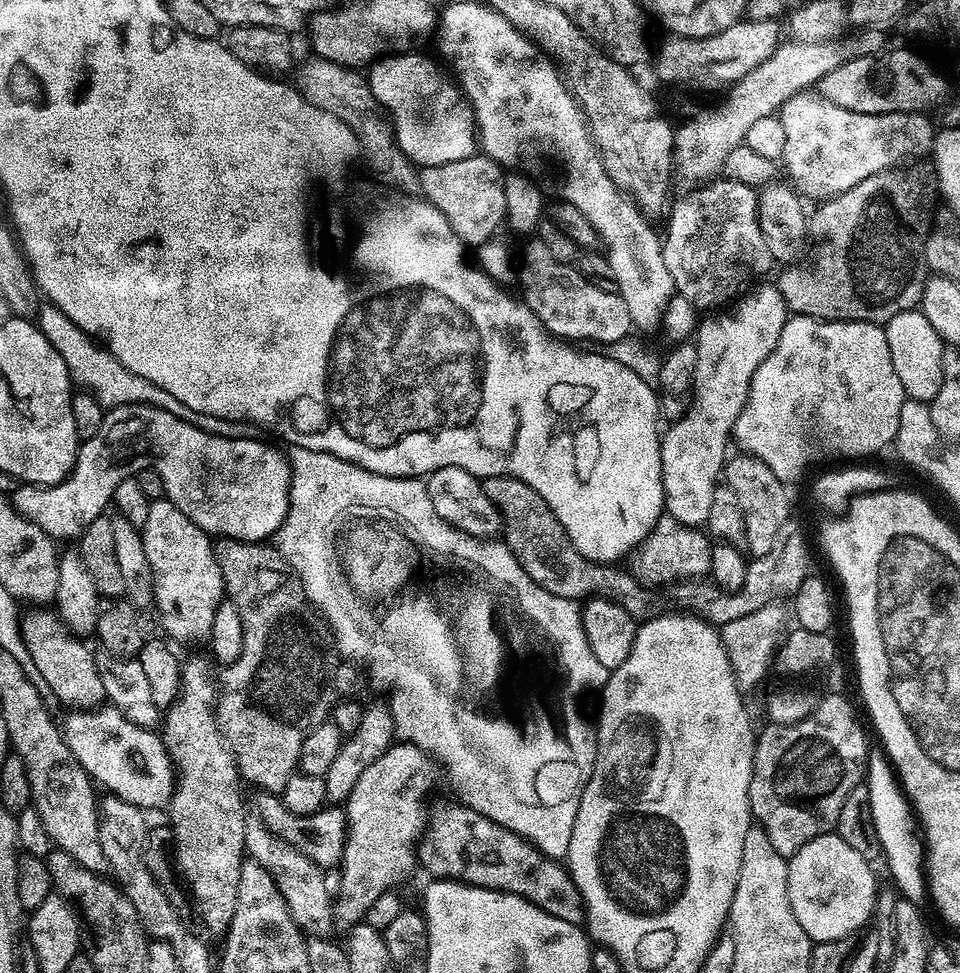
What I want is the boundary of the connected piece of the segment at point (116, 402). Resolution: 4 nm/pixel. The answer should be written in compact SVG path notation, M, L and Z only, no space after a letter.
M41 303L40 311L35 315L34 320L41 334L52 343L54 350L62 354L62 362L66 362L68 377L72 379L73 385L83 386L91 392L106 410L123 404L153 404L156 408L166 410L198 426L204 432L211 432L213 436L241 435L241 421L223 420L214 414L202 414L198 410L190 410L190 406L178 402L174 394L166 394L166 390L154 386L154 382L146 382L146 378L138 378L138 374L126 370L126 366L122 366L122 362L118 362L118 358L114 358L114 354L109 352L107 347L101 346L93 337L84 333L74 321L66 318L66 314L62 314L62 310L58 310L53 304Z

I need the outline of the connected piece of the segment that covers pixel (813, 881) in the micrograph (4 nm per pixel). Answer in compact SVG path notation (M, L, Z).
M835 834L819 836L802 849L804 873L800 876L798 896L798 926L814 942L837 940L856 934L864 923L873 919L876 911L878 884L872 873L873 865L858 850L846 846Z

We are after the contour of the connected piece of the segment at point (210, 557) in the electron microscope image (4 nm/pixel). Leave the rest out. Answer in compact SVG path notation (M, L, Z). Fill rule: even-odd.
M167 498L152 501L142 535L154 582L154 608L160 611L161 626L184 644L207 641L212 635L214 610L226 596L213 541Z

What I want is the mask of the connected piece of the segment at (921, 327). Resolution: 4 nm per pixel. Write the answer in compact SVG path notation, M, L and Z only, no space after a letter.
M919 309L903 311L888 320L884 326L887 334L887 345L890 346L890 358L897 371L898 380L902 382L905 397L924 403L931 403L935 394L944 384L944 351L943 340L930 325L926 316Z

